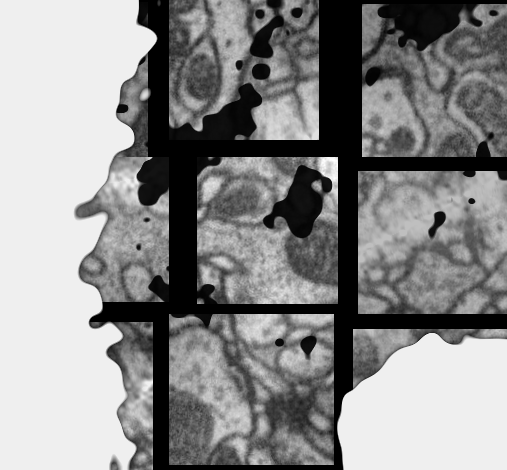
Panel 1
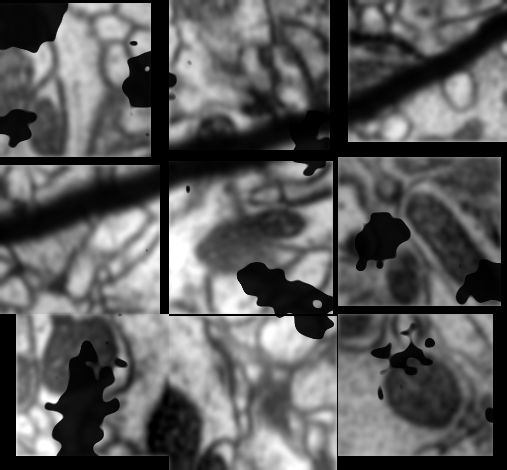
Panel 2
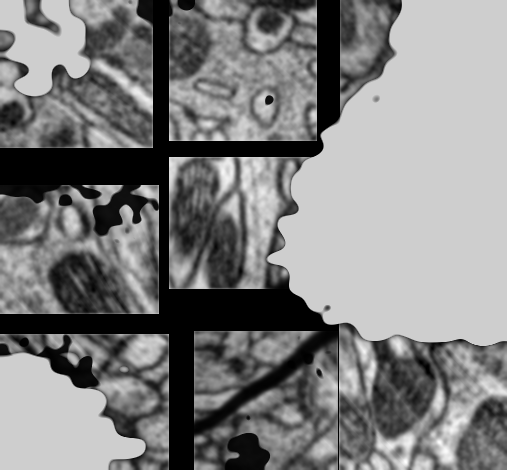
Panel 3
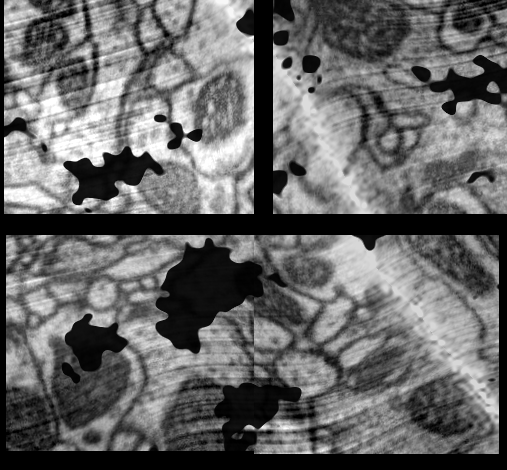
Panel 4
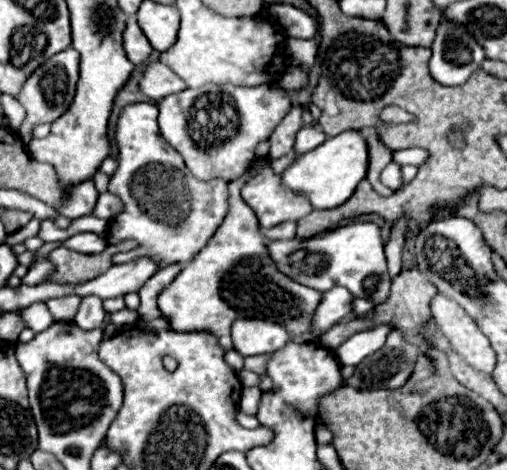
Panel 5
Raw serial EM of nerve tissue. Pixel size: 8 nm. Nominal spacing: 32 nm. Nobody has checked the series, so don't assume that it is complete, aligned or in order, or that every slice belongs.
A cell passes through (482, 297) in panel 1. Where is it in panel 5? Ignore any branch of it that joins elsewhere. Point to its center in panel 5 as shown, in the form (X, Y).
(91, 315)

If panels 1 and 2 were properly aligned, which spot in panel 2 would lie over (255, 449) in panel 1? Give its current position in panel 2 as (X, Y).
(238, 454)

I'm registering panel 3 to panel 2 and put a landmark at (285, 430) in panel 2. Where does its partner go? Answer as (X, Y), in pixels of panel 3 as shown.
(132, 464)

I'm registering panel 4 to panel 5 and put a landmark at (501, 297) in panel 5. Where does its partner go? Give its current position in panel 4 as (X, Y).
(488, 272)

